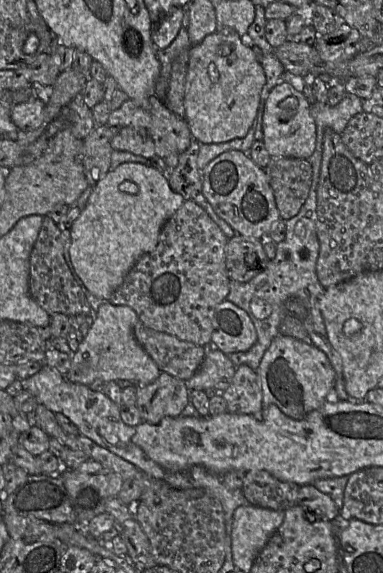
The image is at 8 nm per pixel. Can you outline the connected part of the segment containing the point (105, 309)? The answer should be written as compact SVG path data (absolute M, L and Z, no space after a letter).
M104 301L95 313L88 334L73 353L66 378L88 386L97 379L105 382L125 379L135 382L136 385L154 382L161 371L134 336L134 326L138 321L139 317L131 307Z

